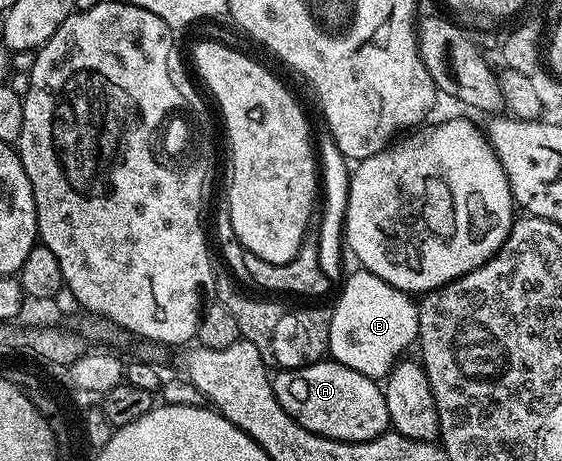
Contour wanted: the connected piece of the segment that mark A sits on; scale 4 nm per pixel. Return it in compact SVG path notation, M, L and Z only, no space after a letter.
M325 359L297 369L281 369L271 378L272 390L278 403L306 431L314 431L335 441L369 441L389 432L384 390L373 378L362 375L342 363Z

